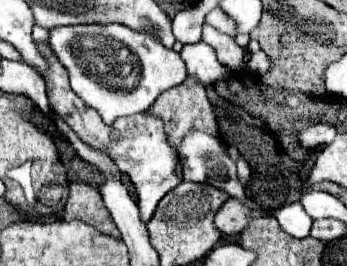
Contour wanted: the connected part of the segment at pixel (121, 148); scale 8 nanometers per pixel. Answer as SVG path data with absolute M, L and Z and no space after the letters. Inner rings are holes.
M42 42L42 44L38 44L38 48L50 62L50 68L46 72L46 84L48 84L52 110L58 112L84 142L90 142L90 144L98 146L100 150L104 150L106 154L110 154L114 158L116 166L124 174L130 176L130 180L136 186L136 194L138 194L140 218L144 224L148 224L148 220L152 218L152 214L154 214L158 202L164 198L164 194L168 194L172 188L176 188L182 182L182 164L178 160L176 150L166 140L166 134L162 130L162 120L142 112L142 114L118 118L112 126L104 124L100 114L96 110L84 106L84 102L72 92L72 88L68 84L68 74L62 68L62 64L56 60L56 56L52 54L48 44Z

